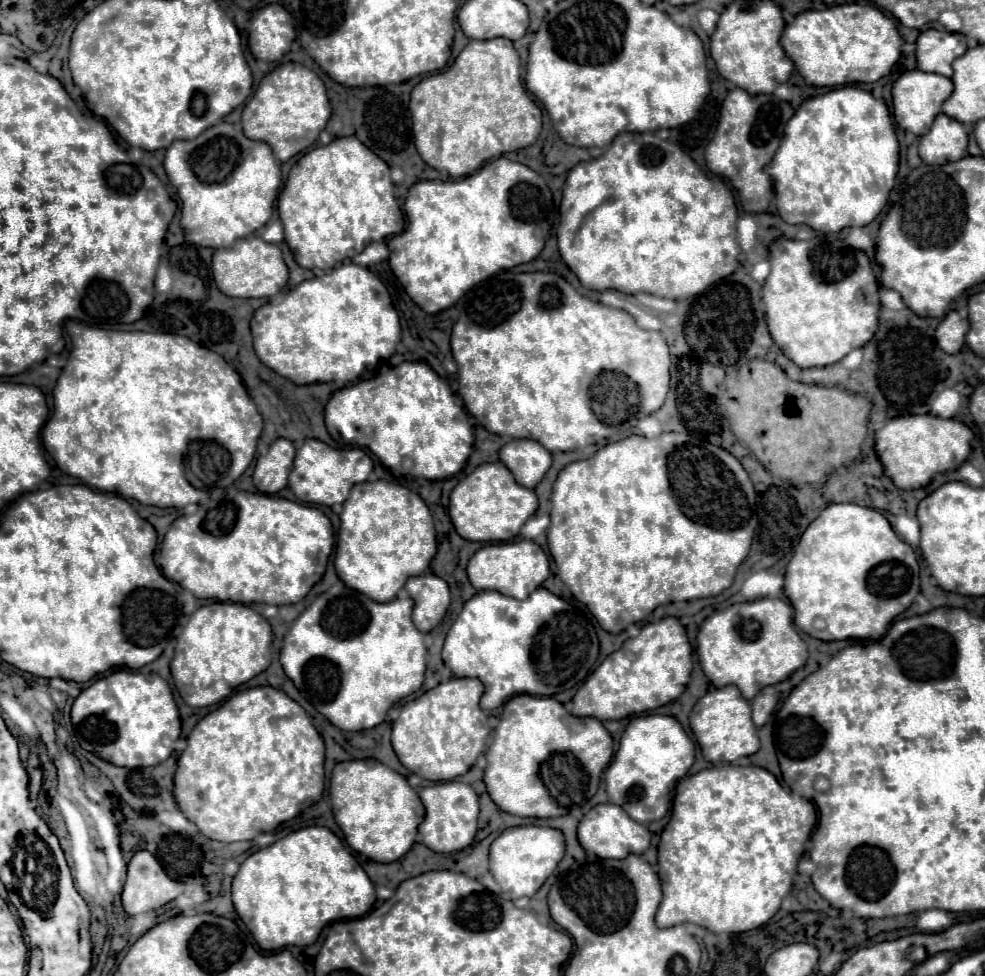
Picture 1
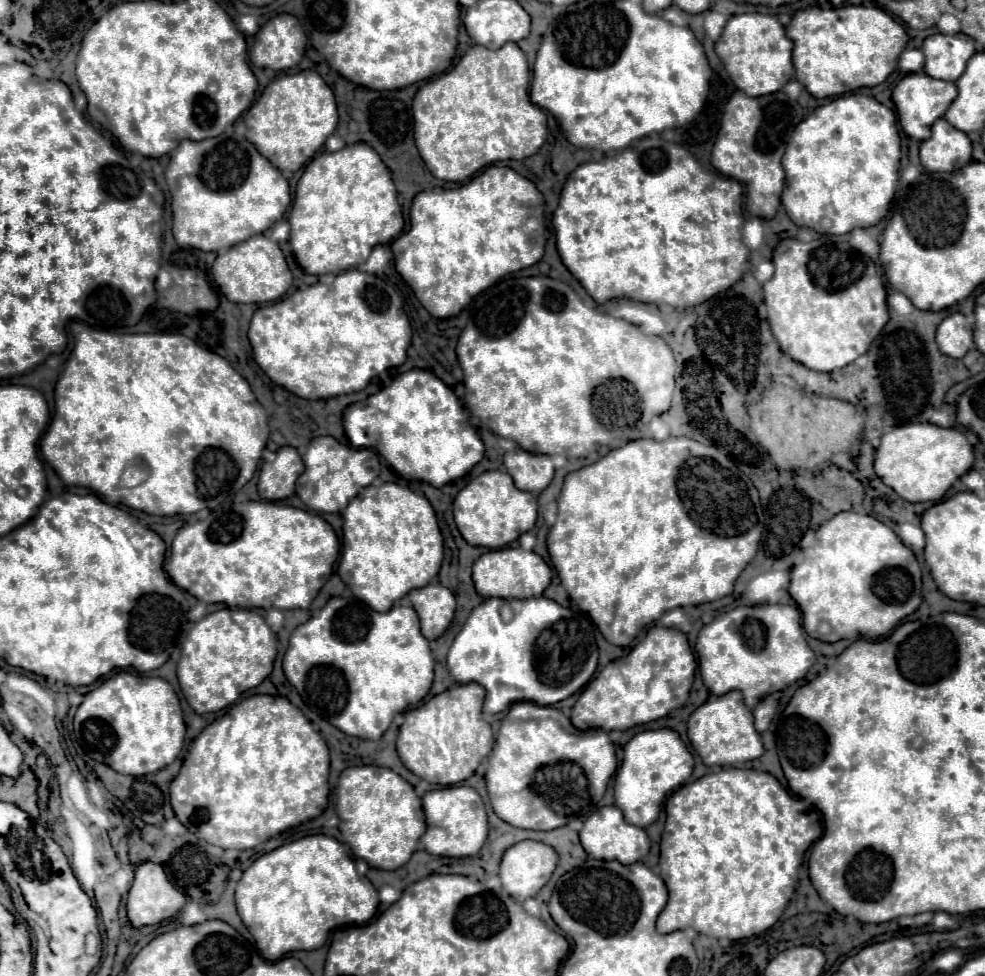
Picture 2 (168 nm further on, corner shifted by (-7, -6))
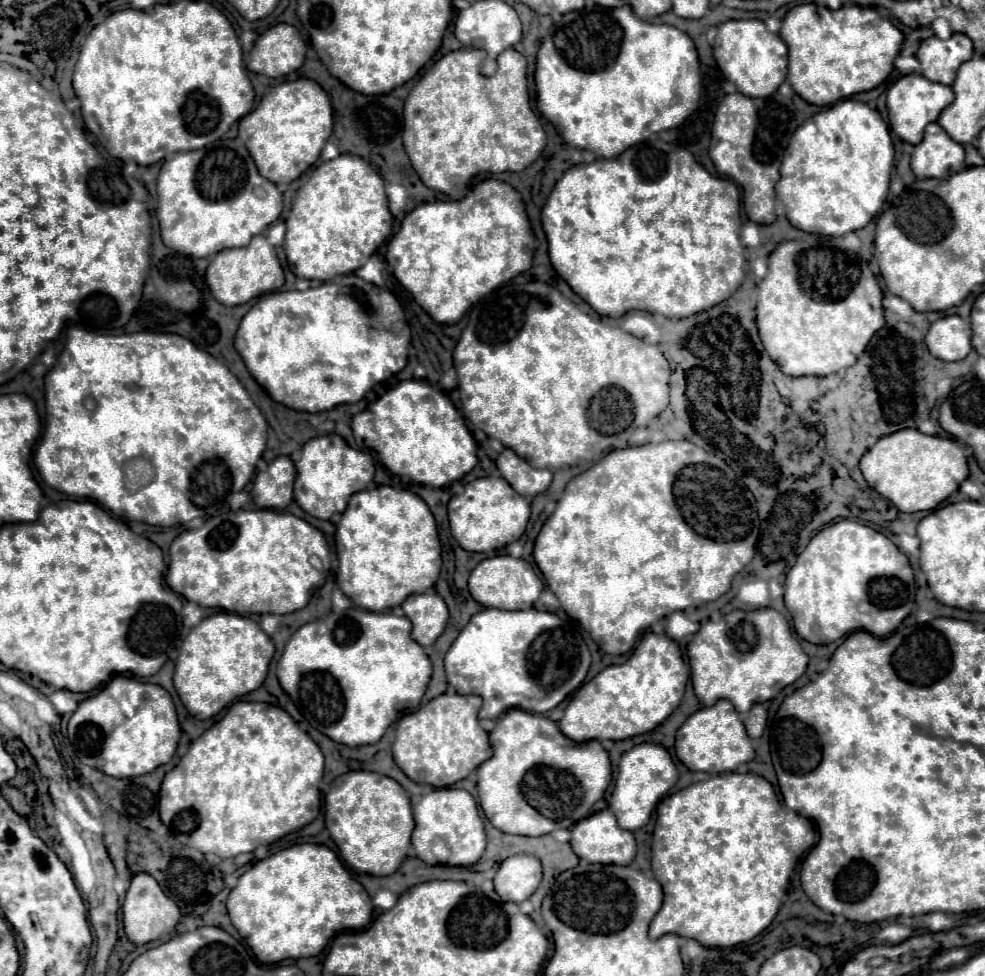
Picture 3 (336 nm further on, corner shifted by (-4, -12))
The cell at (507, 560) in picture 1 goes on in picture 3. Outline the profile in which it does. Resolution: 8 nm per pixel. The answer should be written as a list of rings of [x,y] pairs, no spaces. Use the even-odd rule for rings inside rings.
[[[493,556],[481,560],[475,570],[469,576],[469,592],[471,596],[491,608],[503,608],[503,610],[529,610],[533,602],[539,598],[543,590],[543,582],[535,574],[533,566],[521,558],[513,556]]]

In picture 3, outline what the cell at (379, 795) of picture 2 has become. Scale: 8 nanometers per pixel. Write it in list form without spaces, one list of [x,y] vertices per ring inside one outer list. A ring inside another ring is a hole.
[[[359,770],[333,780],[325,796],[325,826],[348,867],[371,876],[389,876],[407,856],[415,820],[409,796],[393,778]]]

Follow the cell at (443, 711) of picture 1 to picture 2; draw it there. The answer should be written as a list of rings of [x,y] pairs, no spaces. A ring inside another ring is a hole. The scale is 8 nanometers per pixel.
[[[470,682],[430,698],[420,708],[408,710],[396,740],[396,750],[404,766],[430,784],[452,786],[468,780],[494,744],[490,724],[482,718],[482,704],[484,688]]]

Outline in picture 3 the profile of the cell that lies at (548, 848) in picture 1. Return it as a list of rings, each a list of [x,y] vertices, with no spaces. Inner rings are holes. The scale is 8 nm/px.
[[[531,854],[509,856],[501,862],[495,874],[495,892],[501,902],[525,902],[541,884],[543,866],[539,858]]]

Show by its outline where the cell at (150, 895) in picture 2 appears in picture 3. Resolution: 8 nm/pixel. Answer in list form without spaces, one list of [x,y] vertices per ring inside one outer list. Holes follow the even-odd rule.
[[[145,872],[133,876],[121,910],[123,910],[125,934],[135,944],[145,944],[145,942],[161,938],[165,932],[171,932],[181,918],[179,906],[171,898],[167,898],[165,892],[161,890],[161,886],[157,884],[157,880],[151,874],[145,874]]]

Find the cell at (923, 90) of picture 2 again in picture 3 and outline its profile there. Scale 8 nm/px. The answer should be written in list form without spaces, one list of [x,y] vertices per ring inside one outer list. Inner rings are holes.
[[[909,74],[897,80],[889,92],[887,92],[887,110],[889,110],[889,122],[891,130],[909,144],[919,144],[923,140],[923,130],[929,122],[937,122],[939,114],[955,100],[955,94],[949,86],[931,82],[923,78],[921,74]]]

